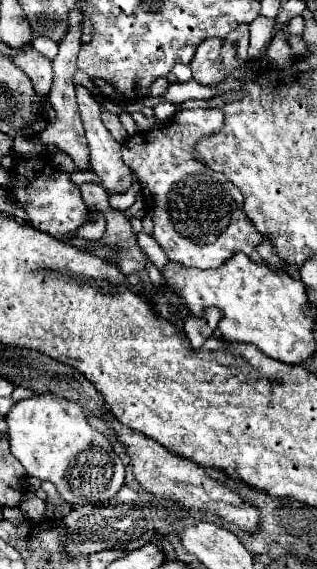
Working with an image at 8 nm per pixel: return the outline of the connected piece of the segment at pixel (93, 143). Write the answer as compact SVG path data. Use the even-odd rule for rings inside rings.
M75 86L77 92L77 104L79 104L79 114L81 114L81 122L85 128L85 136L89 142L89 162L91 162L91 170L103 180L103 186L109 194L117 194L117 192L125 192L131 186L131 170L123 164L121 160L121 144L111 136L111 132L105 128L103 120L101 120L101 104L95 100L95 96L85 88L85 86Z

